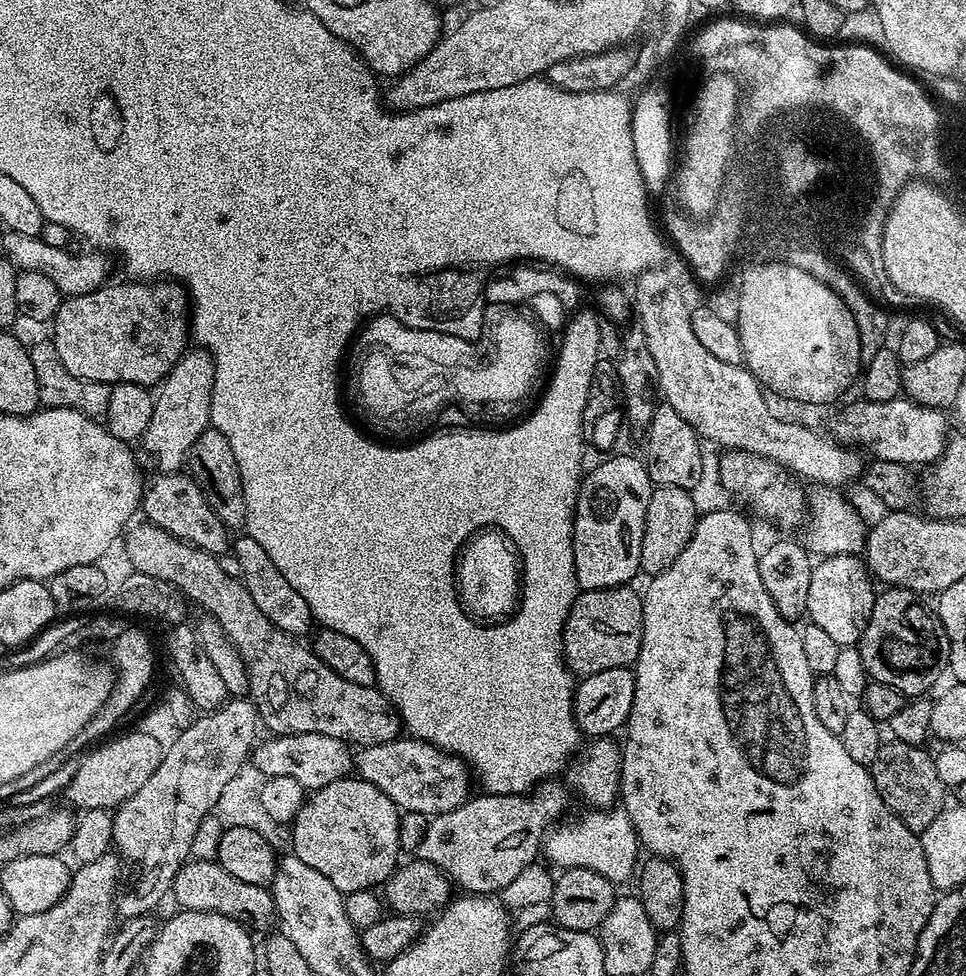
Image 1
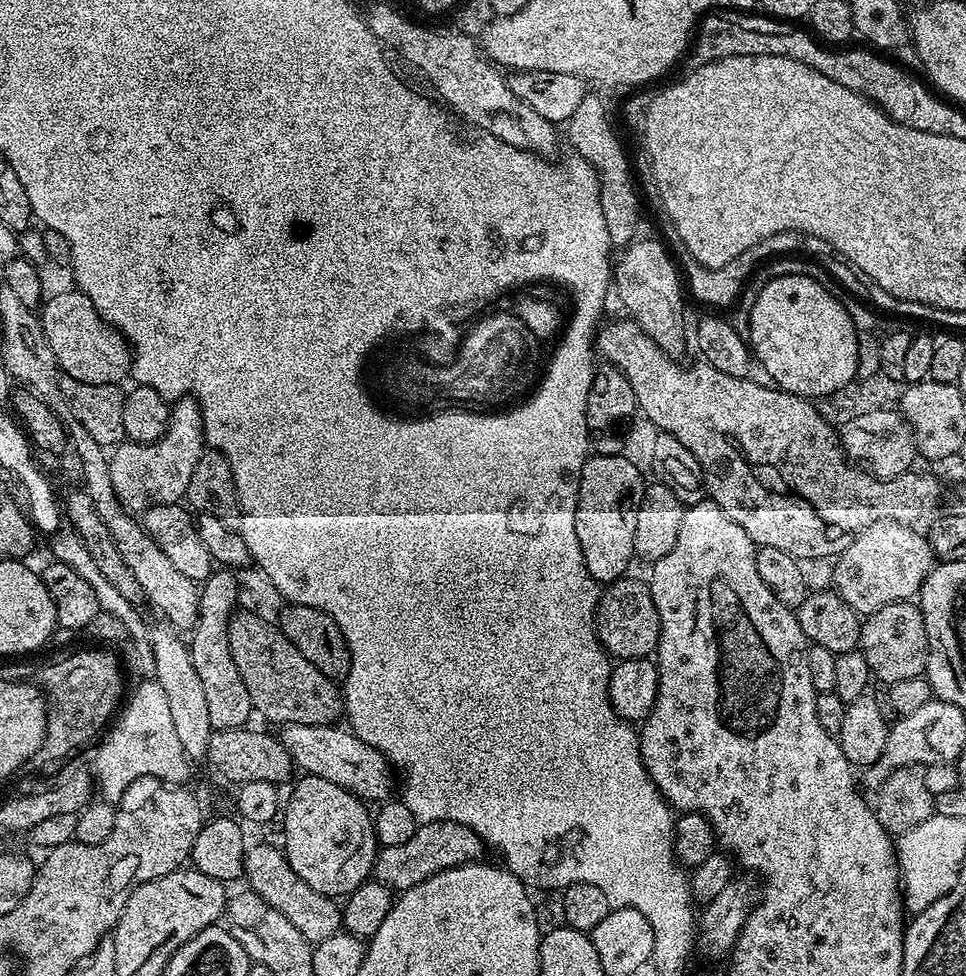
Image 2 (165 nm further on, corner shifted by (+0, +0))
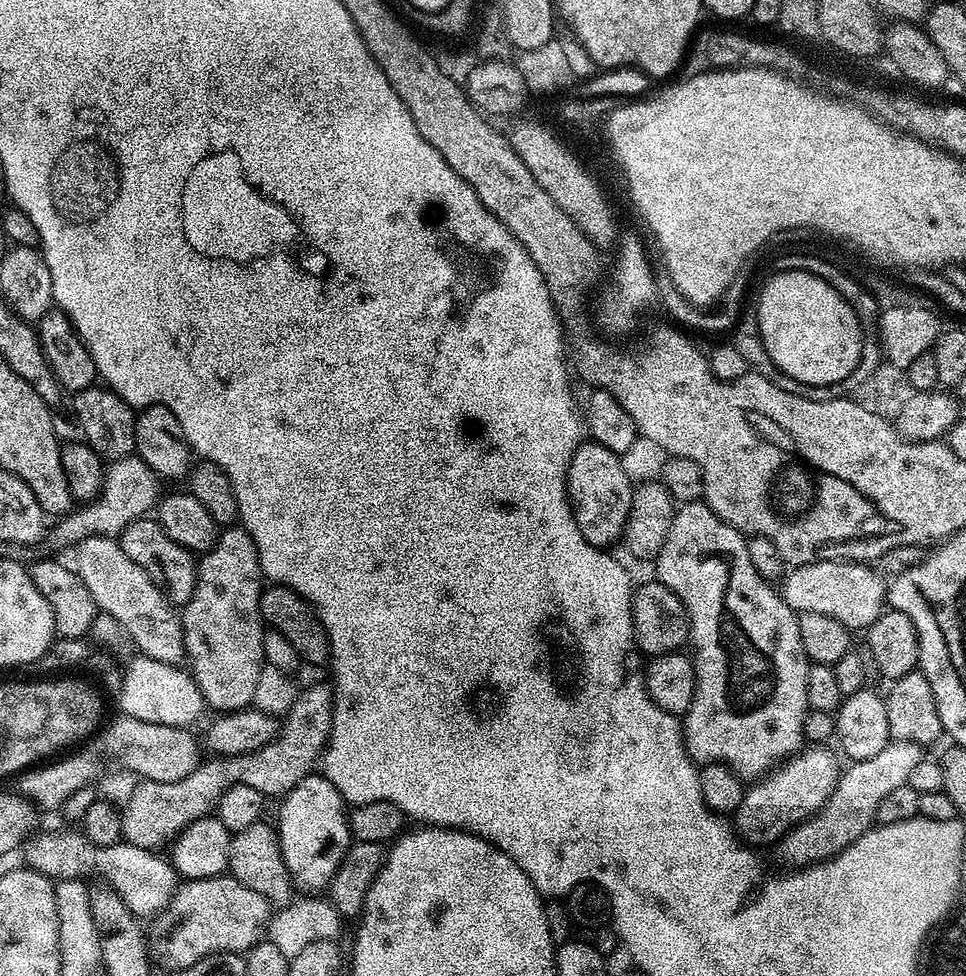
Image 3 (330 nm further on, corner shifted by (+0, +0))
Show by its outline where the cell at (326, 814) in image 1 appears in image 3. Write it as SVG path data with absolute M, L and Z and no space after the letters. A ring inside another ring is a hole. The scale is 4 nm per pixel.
M313 774L302 778L302 782L291 788L279 804L280 853L293 885L299 891L301 888L300 892L304 894L323 893L332 883L342 858L353 843L352 834L348 831L349 813L346 811L346 802L327 776Z

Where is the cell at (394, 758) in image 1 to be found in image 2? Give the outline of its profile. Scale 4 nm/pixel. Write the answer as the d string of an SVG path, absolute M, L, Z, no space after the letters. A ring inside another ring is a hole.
M335 723L285 724L279 729L278 738L288 751L288 757L293 765L301 773L326 778L326 782L334 782L334 786L342 786L365 802L387 801L394 792L392 765L377 748L355 736L351 730L336 727L340 726Z

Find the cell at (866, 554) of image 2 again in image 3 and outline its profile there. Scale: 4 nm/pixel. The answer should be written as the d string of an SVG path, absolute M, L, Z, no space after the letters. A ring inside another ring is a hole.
M819 560L813 564L798 564L783 577L783 584L782 595L784 601L789 604L793 612L797 614L801 612L826 614L829 618L838 618L838 622L842 622L842 626L846 626L849 630L857 630L856 628L867 630L886 608L885 577L875 567L869 566L864 562L854 560Z

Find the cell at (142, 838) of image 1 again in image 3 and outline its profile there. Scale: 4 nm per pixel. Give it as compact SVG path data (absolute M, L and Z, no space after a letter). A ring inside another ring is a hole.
M243 526L225 527L216 537L216 545L199 557L194 594L182 608L184 655L190 675L201 691L205 705L209 709L212 707L213 713L243 712L253 703L258 678L266 665L263 654L266 625L260 617L260 580L258 550L254 546L254 538L250 538Z

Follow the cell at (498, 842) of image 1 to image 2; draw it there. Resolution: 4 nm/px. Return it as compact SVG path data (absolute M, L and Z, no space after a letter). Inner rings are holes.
M439 820L419 825L414 838L401 842L398 846L381 847L376 854L372 876L376 882L384 884L397 893L402 893L418 882L426 882L426 878L442 870L483 861L484 852L486 853L486 845L478 838L478 834L474 834L474 830L453 820Z

